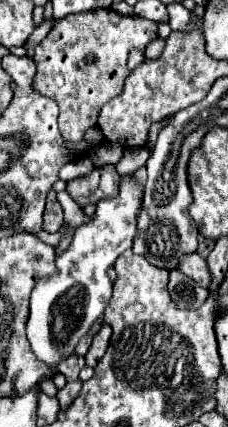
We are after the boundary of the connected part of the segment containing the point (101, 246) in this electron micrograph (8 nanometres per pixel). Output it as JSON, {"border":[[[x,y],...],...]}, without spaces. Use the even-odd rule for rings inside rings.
{"border":[[[133,174],[121,176],[119,194],[115,198],[99,200],[91,220],[73,232],[69,248],[57,256],[57,278],[35,284],[27,320],[27,338],[35,356],[53,370],[51,376],[45,376],[41,382],[51,380],[59,372],[59,362],[75,352],[79,340],[87,336],[91,326],[103,316],[103,310],[113,296],[113,284],[107,270],[125,250],[133,248],[143,192],[145,186]]]}

